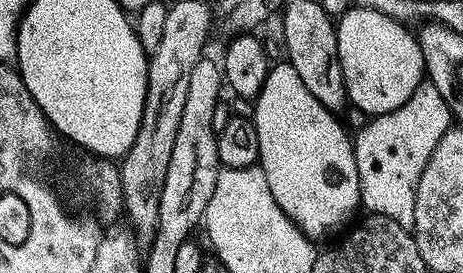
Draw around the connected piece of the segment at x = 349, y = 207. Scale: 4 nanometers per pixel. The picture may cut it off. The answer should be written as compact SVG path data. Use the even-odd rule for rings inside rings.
M289 63L281 64L271 64L264 87L253 102L252 120L260 139L258 160L268 179L268 191L272 191L272 199L276 199L279 207L307 237L319 239L336 232L354 212L359 212L362 196L354 158L354 142L351 134L346 134L345 127L338 122L339 118L328 107L324 107L324 103L320 103L320 99L316 99L308 87L304 87L300 75L296 75L296 67Z

